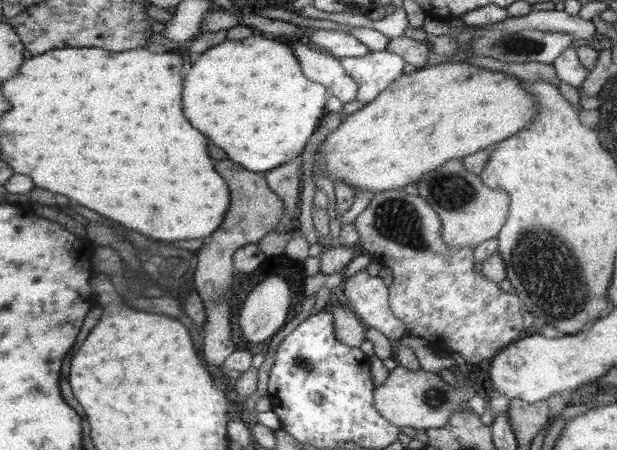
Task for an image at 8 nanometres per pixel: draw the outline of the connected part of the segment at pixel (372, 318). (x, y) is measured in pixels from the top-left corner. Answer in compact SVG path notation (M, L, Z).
M365 269L357 271L345 279L342 291L362 324L375 328L393 344L405 335L406 325L387 306L387 288L378 277L369 276Z

